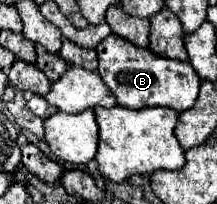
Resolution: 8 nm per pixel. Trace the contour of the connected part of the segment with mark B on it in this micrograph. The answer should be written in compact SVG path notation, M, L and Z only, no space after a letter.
M109 34L95 50L99 54L97 72L107 84L107 88L115 94L117 104L135 110L147 106L167 106L177 112L183 112L187 108L193 108L199 96L201 78L189 62L159 56L149 48L135 46L115 34Z

